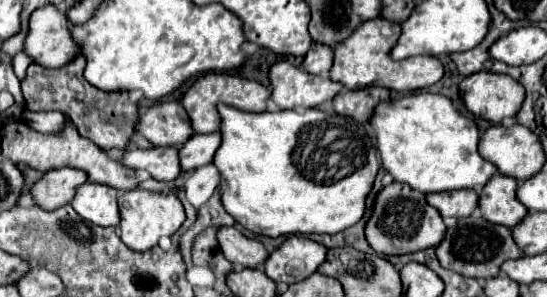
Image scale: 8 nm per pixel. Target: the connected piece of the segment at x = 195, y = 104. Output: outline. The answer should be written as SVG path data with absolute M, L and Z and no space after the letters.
M210 71L210 73L204 73L202 77L198 77L190 85L190 89L182 95L180 103L190 117L190 125L194 129L194 133L212 133L212 131L218 131L218 121L220 121L218 111L216 111L218 103L226 103L226 105L232 105L242 111L258 113L258 111L266 111L268 97L270 97L270 91L264 85L260 85L258 81L250 81L250 79L238 77L238 75L230 75L230 73Z

